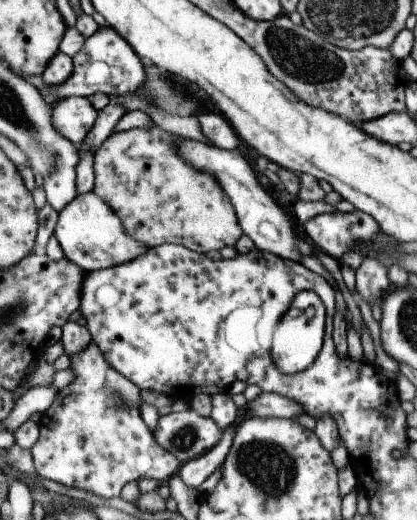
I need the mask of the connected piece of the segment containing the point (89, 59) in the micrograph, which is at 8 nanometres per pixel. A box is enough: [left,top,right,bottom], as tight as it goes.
[25,26,147,99]

